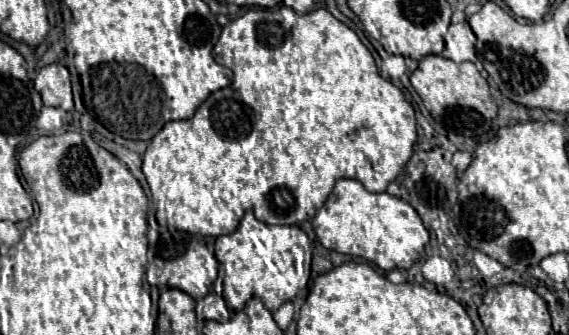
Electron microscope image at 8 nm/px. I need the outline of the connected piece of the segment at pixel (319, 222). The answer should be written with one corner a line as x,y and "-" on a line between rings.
338,180
330,200
312,220
320,244
328,250
352,254
374,262
382,270
408,270
424,252
430,236
418,212
402,198
388,192
368,192
358,180

